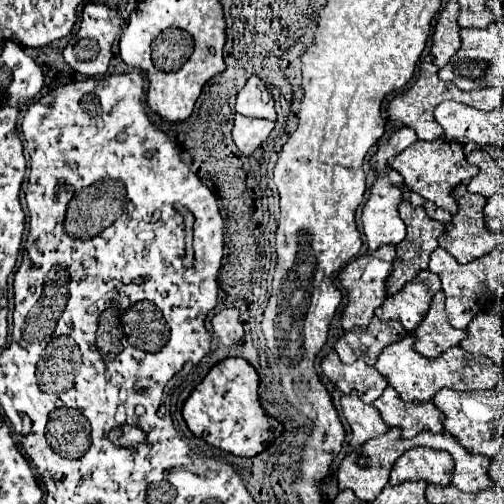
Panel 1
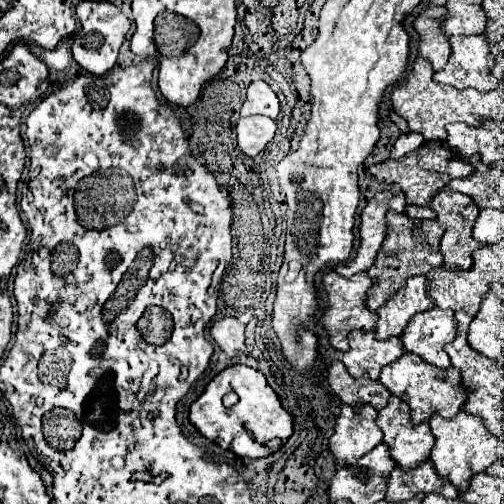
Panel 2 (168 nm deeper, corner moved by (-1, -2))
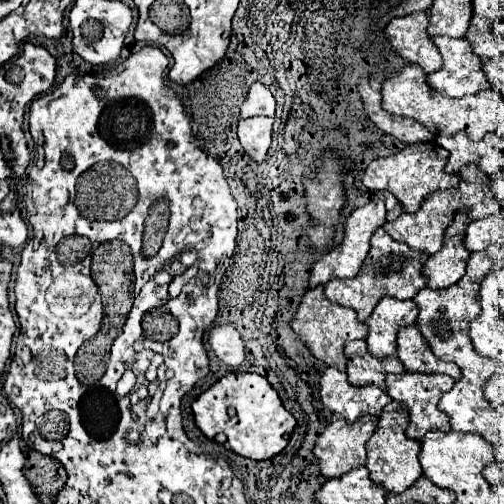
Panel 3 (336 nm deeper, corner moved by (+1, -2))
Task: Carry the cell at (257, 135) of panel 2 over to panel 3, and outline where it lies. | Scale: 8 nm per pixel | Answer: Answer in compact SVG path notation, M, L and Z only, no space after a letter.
M250 117L240 119L238 123L238 139L244 151L254 159L262 161L266 151L270 149L272 139L272 119L270 117Z

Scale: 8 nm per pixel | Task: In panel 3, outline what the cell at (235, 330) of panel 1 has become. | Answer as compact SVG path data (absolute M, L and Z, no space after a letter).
M216 325L210 329L208 335L210 347L218 355L220 361L224 361L230 367L238 367L244 361L244 339L236 331L234 325Z

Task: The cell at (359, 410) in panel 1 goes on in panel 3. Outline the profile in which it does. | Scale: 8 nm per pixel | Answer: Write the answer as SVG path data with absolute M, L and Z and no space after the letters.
M374 415L360 417L354 423L348 423L344 419L332 421L324 429L324 433L318 437L316 445L314 445L314 455L320 459L320 473L326 479L332 479L332 477L340 477L344 473L348 473L348 471L364 465L366 463L366 443L368 443L368 439L374 433L376 423L378 423L378 419Z

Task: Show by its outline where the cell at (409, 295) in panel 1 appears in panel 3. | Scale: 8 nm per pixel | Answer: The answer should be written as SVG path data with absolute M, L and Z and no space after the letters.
M384 297L366 321L366 325L370 327L366 337L368 351L378 359L394 355L398 327L412 325L416 319L418 319L418 307L412 299L402 301L396 297Z

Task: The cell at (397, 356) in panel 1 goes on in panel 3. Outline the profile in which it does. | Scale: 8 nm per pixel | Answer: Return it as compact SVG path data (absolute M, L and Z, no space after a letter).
M404 371L402 375L386 377L386 393L392 399L402 401L408 407L408 415L410 415L408 437L410 439L422 439L424 433L428 433L428 431L450 431L450 417L438 409L438 401L442 397L442 393L452 389L454 383L456 381L452 377L436 375L436 373L426 375L426 373L408 373L408 371Z

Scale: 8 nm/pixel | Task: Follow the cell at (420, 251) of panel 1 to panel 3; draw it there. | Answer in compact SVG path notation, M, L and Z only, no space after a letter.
M378 227L372 235L372 247L370 253L354 279L332 279L324 285L324 293L330 301L336 301L344 307L352 307L358 313L360 321L366 321L378 301L386 295L398 297L398 299L412 299L422 287L426 287L426 277L422 273L422 267L426 263L428 255L424 251L414 251L406 243L394 241L384 227Z

